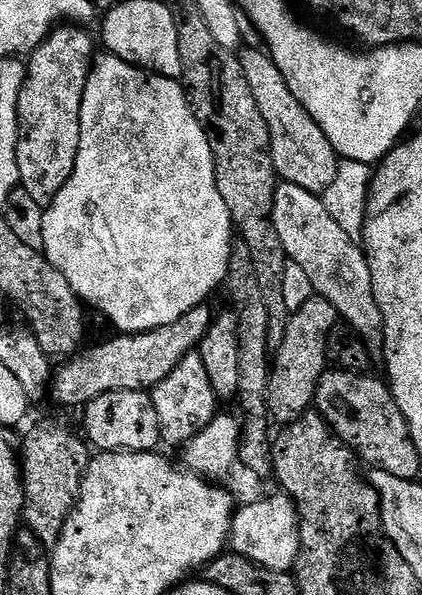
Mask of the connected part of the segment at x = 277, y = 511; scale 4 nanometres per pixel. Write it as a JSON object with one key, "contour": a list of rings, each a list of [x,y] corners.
{"contour":[[[276,493],[275,496],[264,497],[255,503],[240,506],[231,523],[229,547],[234,554],[244,555],[249,561],[260,563],[274,571],[290,572],[299,561],[299,510],[288,495]]]}

